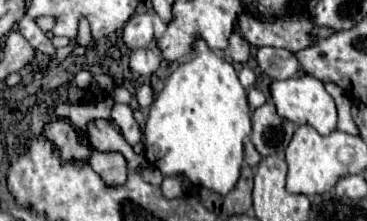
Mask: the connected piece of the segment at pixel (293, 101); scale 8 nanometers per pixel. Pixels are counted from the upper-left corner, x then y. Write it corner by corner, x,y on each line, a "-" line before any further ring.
304,74
304,76
294,76
294,78
288,78
288,80
274,80
270,84
270,94
272,94
272,102
278,106
278,114
282,118
294,122
296,126
310,124
322,136
336,130
336,106
334,106
334,100
326,92
324,84
318,78

